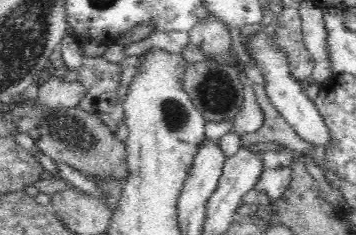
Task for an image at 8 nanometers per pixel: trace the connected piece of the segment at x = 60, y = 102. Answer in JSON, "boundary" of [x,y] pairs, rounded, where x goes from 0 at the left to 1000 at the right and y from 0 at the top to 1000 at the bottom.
{"boundary":[[[160,323],[143,328],[110,370],[101,451],[129,460],[205,460],[239,417],[239,370],[216,345],[183,349]]]}

